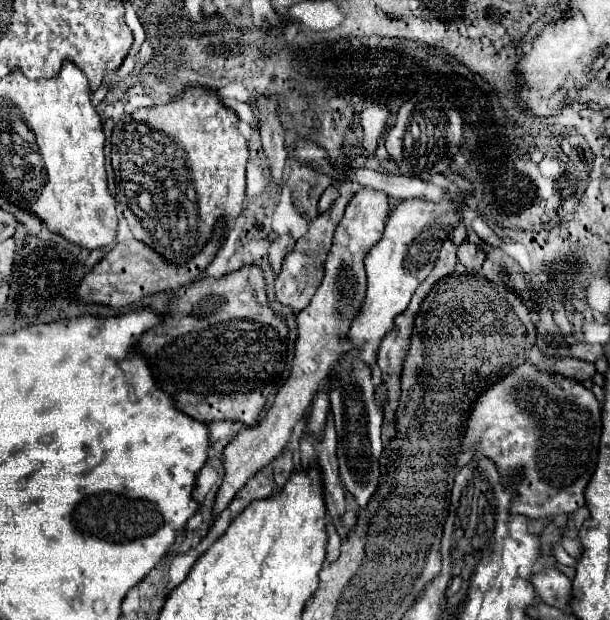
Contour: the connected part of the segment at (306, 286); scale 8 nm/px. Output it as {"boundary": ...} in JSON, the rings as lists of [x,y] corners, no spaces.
{"boundary":[[[333,181],[333,185],[337,187],[339,191],[339,197],[333,201],[333,205],[329,207],[329,211],[317,215],[311,223],[309,223],[309,229],[307,233],[297,239],[293,251],[283,259],[283,267],[281,267],[281,273],[277,275],[277,281],[275,281],[275,291],[277,291],[277,299],[283,303],[283,305],[291,305],[295,311],[301,311],[303,307],[309,305],[311,297],[315,295],[317,287],[321,285],[321,279],[323,279],[323,265],[325,265],[325,257],[331,249],[331,241],[333,241],[333,233],[335,233],[335,227],[337,223],[341,221],[343,217],[343,211],[349,203],[349,193],[355,193],[359,189],[359,185],[355,181]]]}

